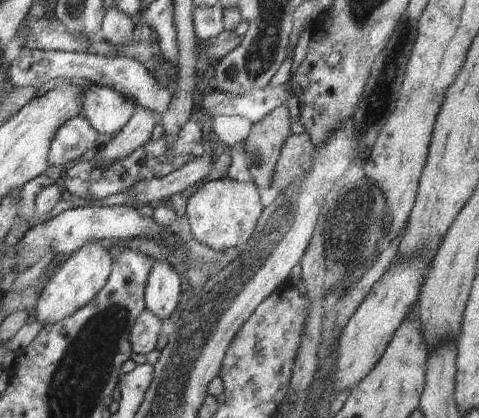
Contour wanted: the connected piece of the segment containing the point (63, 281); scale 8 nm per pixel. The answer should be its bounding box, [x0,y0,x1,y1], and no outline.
[33,241,115,325]

